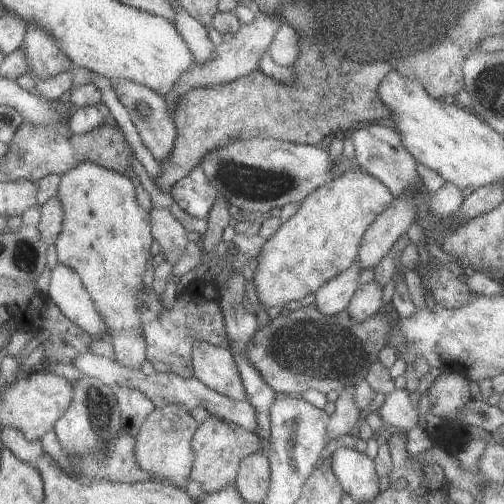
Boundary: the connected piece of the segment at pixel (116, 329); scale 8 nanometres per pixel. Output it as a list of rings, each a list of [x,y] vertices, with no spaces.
[[[88,161],[61,174],[56,196],[64,211],[62,230],[54,244],[57,262],[79,274],[84,288],[109,330],[117,362],[129,369],[140,369],[147,359],[147,344],[143,337],[137,295],[143,290],[144,270],[151,255],[150,246],[154,244],[150,213],[136,202],[136,188],[130,177]]]

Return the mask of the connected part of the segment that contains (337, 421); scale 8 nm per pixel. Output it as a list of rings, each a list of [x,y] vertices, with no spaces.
[[[354,385],[347,386],[335,401],[336,410],[329,416],[327,433],[333,444],[339,436],[349,434],[360,419],[361,408],[354,402]]]

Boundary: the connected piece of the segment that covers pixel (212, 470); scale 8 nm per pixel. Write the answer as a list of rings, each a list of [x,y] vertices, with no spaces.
[[[211,416],[196,429],[191,440],[193,463],[189,480],[198,481],[206,493],[215,493],[226,485],[234,485],[240,461],[252,453],[269,450],[269,440],[262,441],[256,433],[241,426]]]

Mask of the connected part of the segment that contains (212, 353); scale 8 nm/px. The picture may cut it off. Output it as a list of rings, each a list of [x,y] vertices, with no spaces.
[[[194,341],[191,350],[193,376],[209,389],[228,398],[246,398],[243,382],[230,349],[206,341]]]

